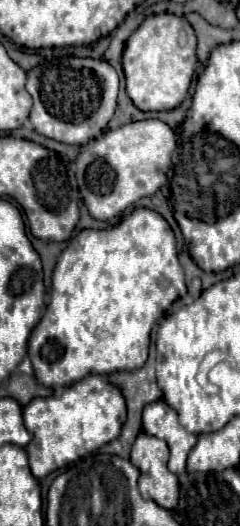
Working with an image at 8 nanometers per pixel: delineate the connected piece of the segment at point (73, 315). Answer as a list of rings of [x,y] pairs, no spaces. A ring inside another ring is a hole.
[[[140,207],[110,229],[80,231],[68,241],[56,261],[50,299],[42,321],[28,341],[28,355],[38,381],[46,387],[72,385],[90,373],[110,375],[142,367],[148,357],[152,327],[183,295],[186,295],[186,281],[178,261],[176,237],[160,213]]]

